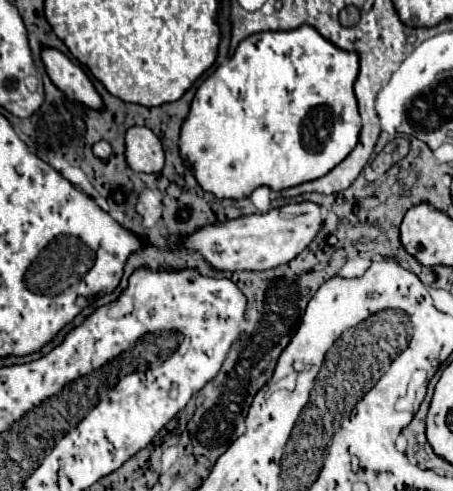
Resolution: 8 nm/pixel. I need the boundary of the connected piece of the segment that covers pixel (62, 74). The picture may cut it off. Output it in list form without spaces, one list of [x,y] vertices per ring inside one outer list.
[[[45,48],[41,52],[41,58],[51,82],[61,92],[65,92],[71,100],[85,104],[91,110],[101,110],[101,96],[81,66],[73,64],[65,54],[53,48]]]

